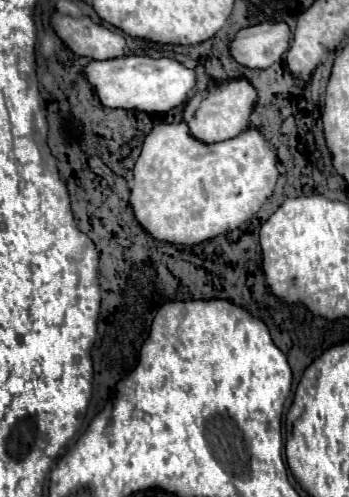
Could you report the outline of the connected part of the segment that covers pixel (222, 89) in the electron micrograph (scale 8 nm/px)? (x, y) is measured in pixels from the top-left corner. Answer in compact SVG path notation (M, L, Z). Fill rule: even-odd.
M233 78L223 80L219 84L211 84L205 90L191 96L185 106L185 122L191 126L191 134L203 142L221 142L233 138L241 130L249 126L249 116L257 102L257 90L247 78Z

